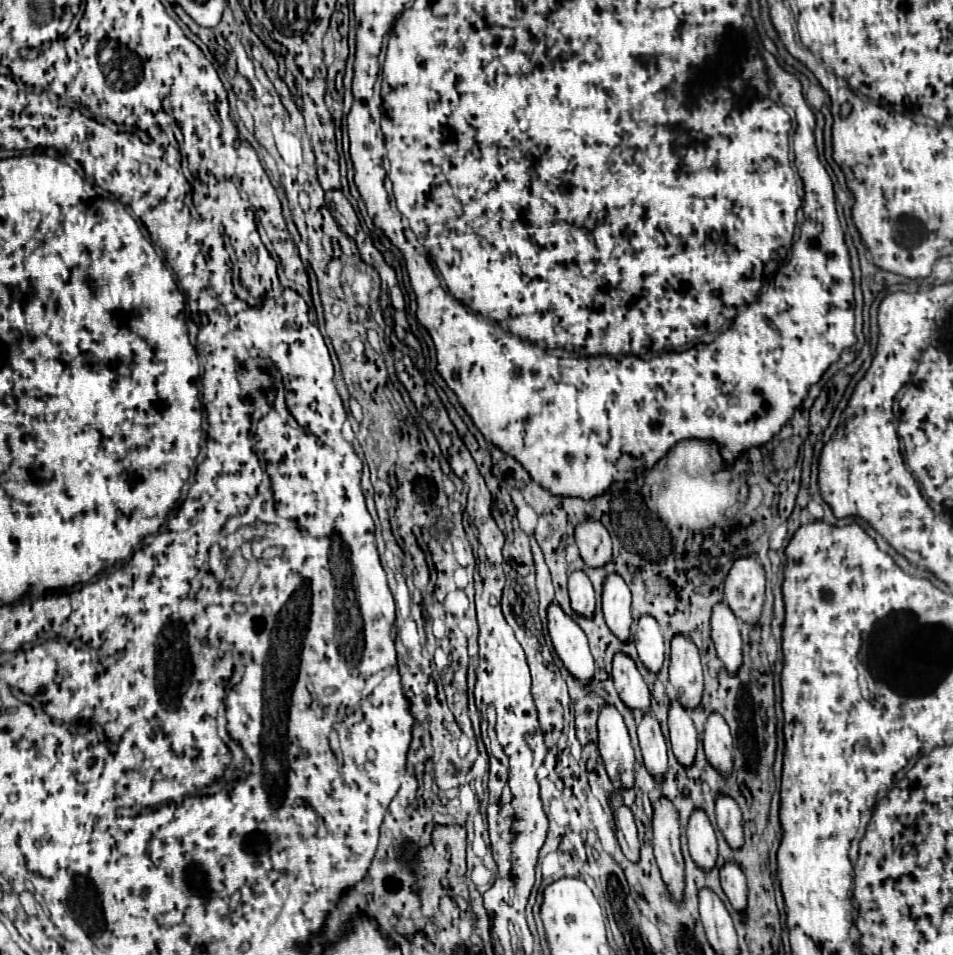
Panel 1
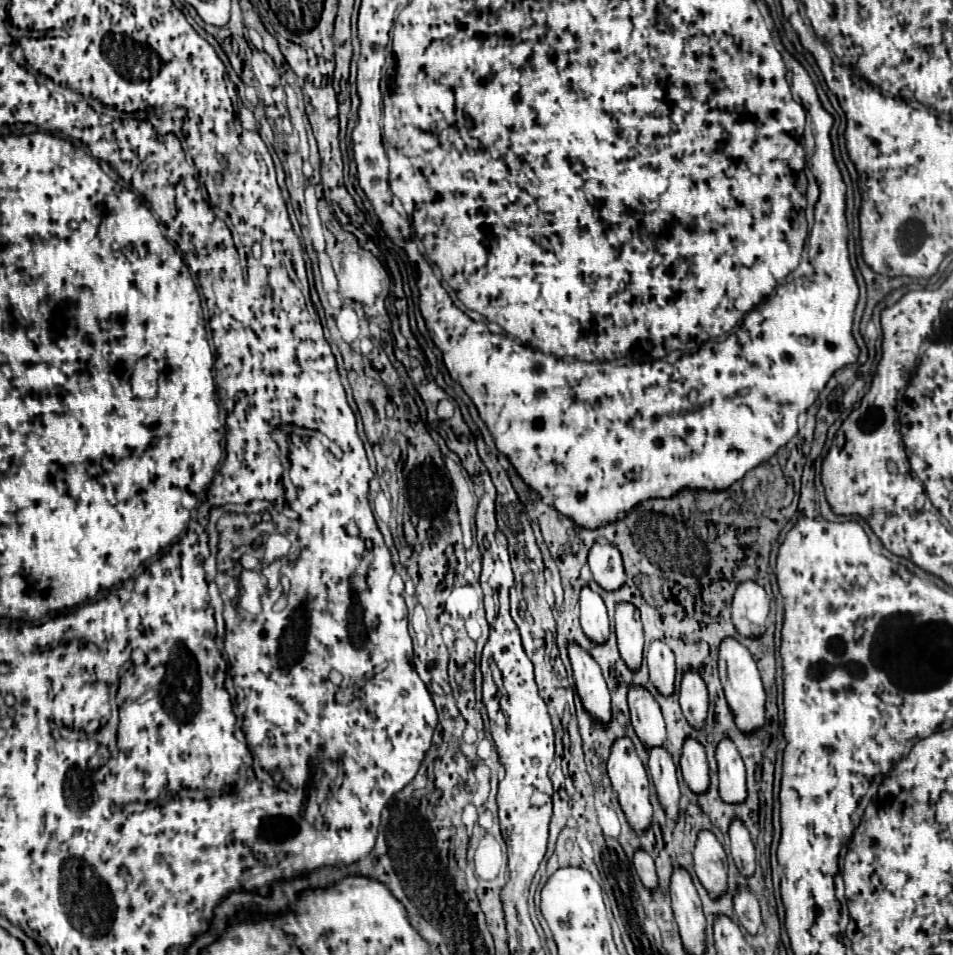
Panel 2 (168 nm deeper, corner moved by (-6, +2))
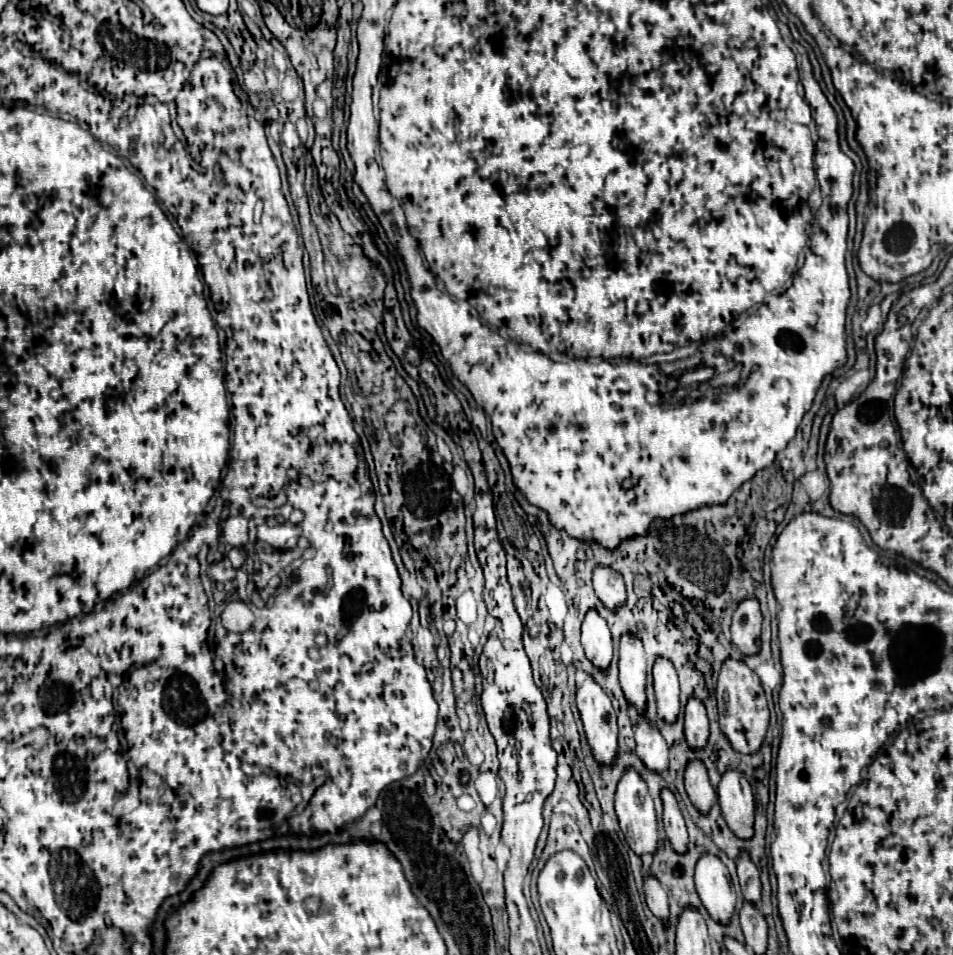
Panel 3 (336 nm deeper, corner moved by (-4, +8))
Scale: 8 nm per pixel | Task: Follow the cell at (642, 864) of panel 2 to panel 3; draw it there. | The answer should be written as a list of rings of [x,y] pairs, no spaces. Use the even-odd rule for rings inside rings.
[[[646,875],[644,877],[644,895],[646,895],[646,903],[650,907],[650,911],[660,917],[662,921],[668,919],[668,899],[666,899],[666,891],[660,885],[660,881],[654,875]]]

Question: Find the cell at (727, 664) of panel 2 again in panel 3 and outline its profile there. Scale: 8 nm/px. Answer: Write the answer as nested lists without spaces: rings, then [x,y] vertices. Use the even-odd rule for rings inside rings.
[[[730,657],[722,663],[716,693],[718,693],[718,709],[720,709],[720,727],[724,729],[726,737],[732,741],[732,747],[738,753],[756,753],[764,741],[770,719],[766,695],[758,675],[742,659]]]

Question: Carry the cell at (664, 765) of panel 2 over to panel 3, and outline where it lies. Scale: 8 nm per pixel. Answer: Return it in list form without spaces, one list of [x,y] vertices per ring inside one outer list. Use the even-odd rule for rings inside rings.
[[[664,787],[660,791],[660,799],[662,799],[662,805],[664,805],[664,829],[666,829],[666,835],[672,843],[672,847],[678,851],[678,853],[684,853],[686,851],[686,843],[688,843],[688,833],[686,833],[686,823],[684,823],[684,817],[680,813],[680,807],[678,807],[678,801],[674,797],[674,793]]]

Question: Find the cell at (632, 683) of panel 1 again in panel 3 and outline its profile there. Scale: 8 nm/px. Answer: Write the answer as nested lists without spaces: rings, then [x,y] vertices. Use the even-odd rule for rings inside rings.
[[[636,721],[634,739],[636,753],[648,769],[656,773],[668,769],[668,745],[652,721]]]

